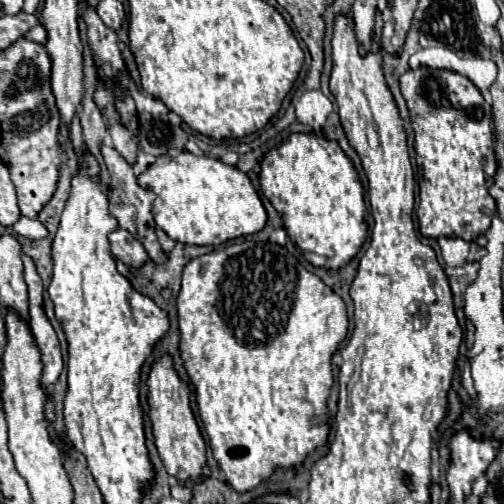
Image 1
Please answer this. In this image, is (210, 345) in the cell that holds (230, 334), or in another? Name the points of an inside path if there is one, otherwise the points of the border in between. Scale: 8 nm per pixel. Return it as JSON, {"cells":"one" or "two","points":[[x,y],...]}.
{"cells":"one","points":[[220,341]]}

